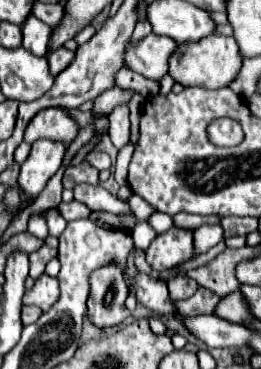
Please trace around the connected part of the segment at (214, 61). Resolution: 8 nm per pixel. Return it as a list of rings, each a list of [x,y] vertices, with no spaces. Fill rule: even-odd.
[[[208,35],[208,39],[202,39],[200,43],[182,43],[170,57],[170,69],[168,75],[182,83],[184,87],[204,87],[204,89],[220,89],[228,87],[234,77],[238,75],[242,67],[242,57],[238,51],[238,45],[232,37],[224,35]]]

